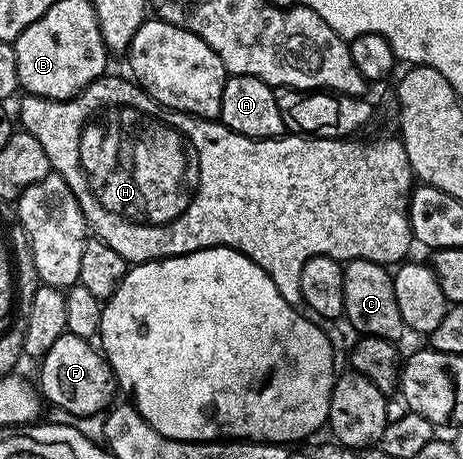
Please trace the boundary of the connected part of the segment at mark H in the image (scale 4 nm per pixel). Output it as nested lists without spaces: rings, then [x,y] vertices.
[[[106,74],[100,76],[95,82],[91,82],[77,96],[72,96],[70,100],[52,100],[51,98],[43,98],[42,96],[22,95],[21,100],[21,120],[19,116],[19,124],[22,129],[37,139],[39,146],[43,146],[43,154],[47,154],[50,169],[56,175],[63,178],[63,182],[67,182],[67,186],[71,186],[71,194],[75,194],[75,198],[79,202],[79,210],[83,210],[83,218],[85,219],[88,231],[92,233],[96,239],[101,240],[107,246],[111,246],[111,250],[115,250],[115,254],[119,254],[130,265],[145,264],[148,260],[162,260],[168,256],[182,256],[188,252],[194,252],[200,248],[238,248],[247,258],[251,258],[251,262],[255,262],[255,266],[259,266],[271,278],[271,282],[275,282],[275,290],[279,290],[279,294],[283,294],[283,298],[287,298],[287,302],[294,306],[302,303],[301,287],[299,286],[299,274],[305,261],[312,256],[329,256],[332,260],[338,262],[348,262],[351,260],[370,260],[376,264],[386,266],[396,265],[398,262],[404,261],[405,256],[409,252],[409,244],[411,245],[411,233],[409,231],[409,193],[415,187],[415,175],[413,168],[409,165],[407,158],[407,150],[401,145],[400,139],[393,140],[357,140],[361,138],[338,138],[336,136],[314,136],[312,134],[286,134],[284,136],[276,136],[275,138],[267,138],[266,140],[252,140],[243,134],[235,134],[235,130],[231,130],[220,119],[203,120],[199,116],[189,116],[186,112],[176,112],[170,108],[165,108],[161,104],[157,104],[151,99],[142,88],[137,87],[132,79],[124,80],[121,76],[112,76]]]

